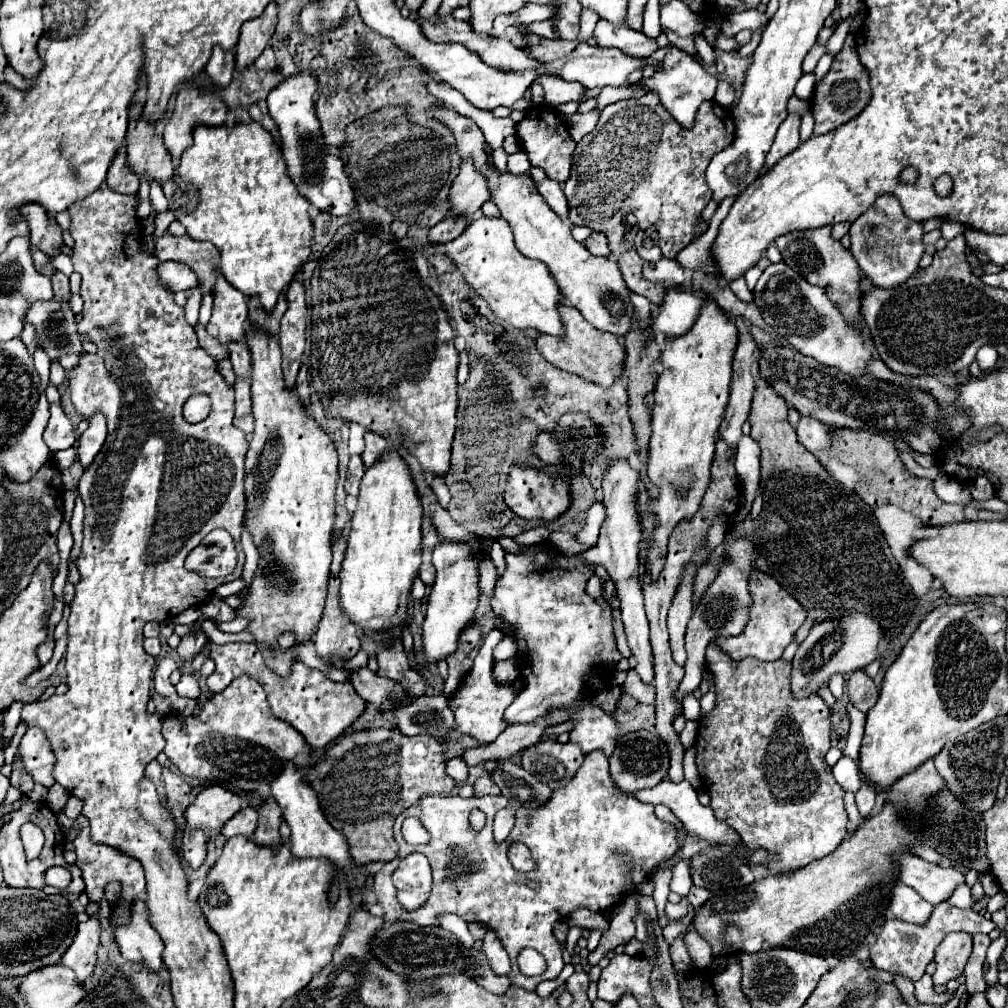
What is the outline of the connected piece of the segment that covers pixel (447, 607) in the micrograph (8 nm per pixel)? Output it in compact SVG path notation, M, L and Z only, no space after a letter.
M439 542L433 550L433 564L437 576L427 600L427 612L423 622L423 656L427 664L445 660L451 652L455 652L463 628L473 622L473 612L477 608L479 598L479 568L475 556L471 554L473 552L465 544L451 542Z

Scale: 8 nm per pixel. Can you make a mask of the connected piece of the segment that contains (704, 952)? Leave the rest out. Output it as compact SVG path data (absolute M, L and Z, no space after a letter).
M695 930L685 934L685 946L687 946L687 950L689 950L691 958L693 958L693 964L699 970L705 970L705 968L711 966L711 962L713 962L711 948L709 948L709 944Z

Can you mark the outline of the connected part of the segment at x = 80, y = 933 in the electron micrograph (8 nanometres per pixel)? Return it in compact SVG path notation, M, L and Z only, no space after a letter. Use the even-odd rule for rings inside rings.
M89 918L85 922L79 922L75 940L67 948L67 952L61 956L59 964L71 968L75 972L77 984L81 984L85 978L91 976L97 960L97 944L99 944L99 922L97 918Z

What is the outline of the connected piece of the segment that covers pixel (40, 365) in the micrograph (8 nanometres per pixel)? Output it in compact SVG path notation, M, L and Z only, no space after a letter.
M37 346L35 348L35 370L39 372L39 376L41 376L41 388L45 390L47 388L47 384L49 384L49 356Z

